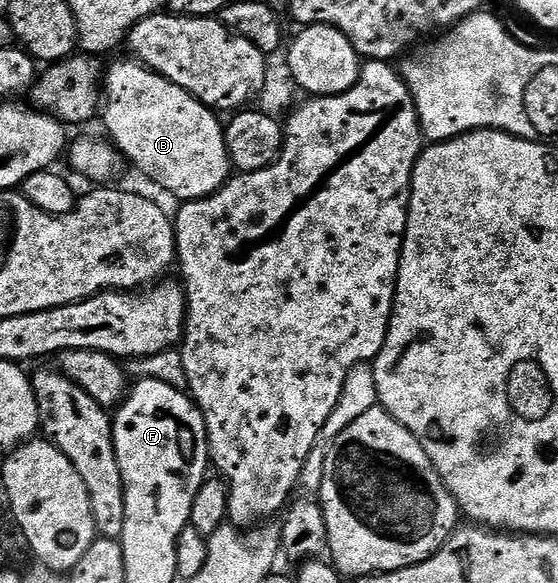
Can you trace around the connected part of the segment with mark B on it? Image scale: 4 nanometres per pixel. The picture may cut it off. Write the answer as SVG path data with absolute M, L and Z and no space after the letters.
M135 59L127 60L116 61L109 69L107 66L102 77L102 117L104 113L111 144L119 149L127 164L129 161L142 176L149 177L170 196L177 197L177 202L197 201L218 192L234 173L224 138L225 126L216 118L219 116L182 87L170 83Z

